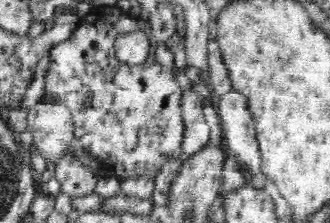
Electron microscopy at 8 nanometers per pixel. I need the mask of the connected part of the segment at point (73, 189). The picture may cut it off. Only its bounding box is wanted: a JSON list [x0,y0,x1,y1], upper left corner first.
[55,153,98,197]

